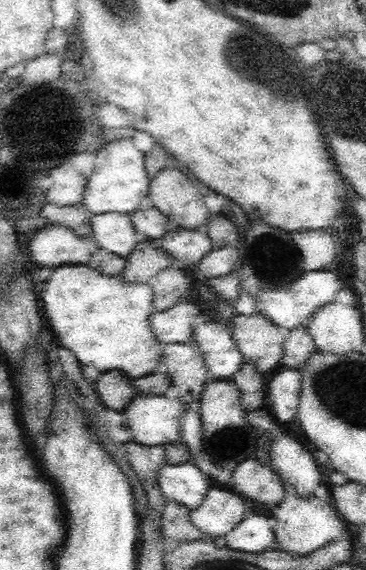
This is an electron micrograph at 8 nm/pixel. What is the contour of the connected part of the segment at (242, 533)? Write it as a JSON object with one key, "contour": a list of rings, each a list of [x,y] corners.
{"contour":[[[252,512],[244,518],[230,534],[220,538],[226,548],[238,552],[266,552],[274,548],[274,520],[266,516],[254,516]]]}

